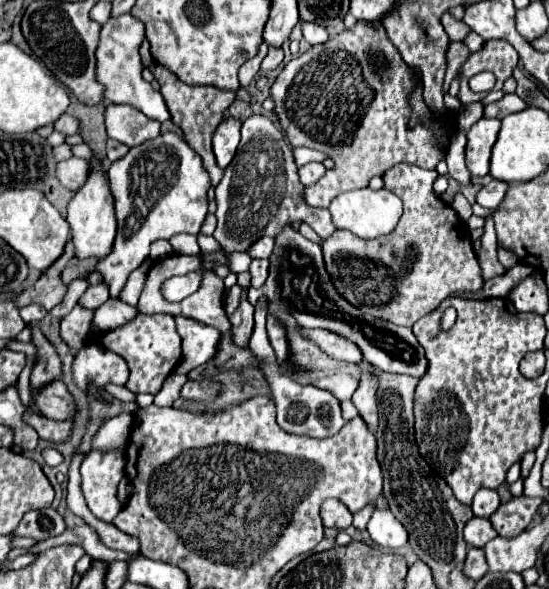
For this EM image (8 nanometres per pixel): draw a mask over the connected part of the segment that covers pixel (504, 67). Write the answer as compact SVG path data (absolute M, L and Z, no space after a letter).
M491 39L491 41L485 41L485 45L471 53L467 57L467 61L461 65L459 69L459 85L461 85L461 91L459 91L459 101L463 105L469 105L469 103L475 103L475 101L481 101L485 97L485 93L473 93L469 89L469 79L475 75L475 73L481 73L481 71L491 71L497 79L493 91L499 91L503 87L503 83L513 75L513 69L517 67L519 59L517 59L517 51L503 39Z

